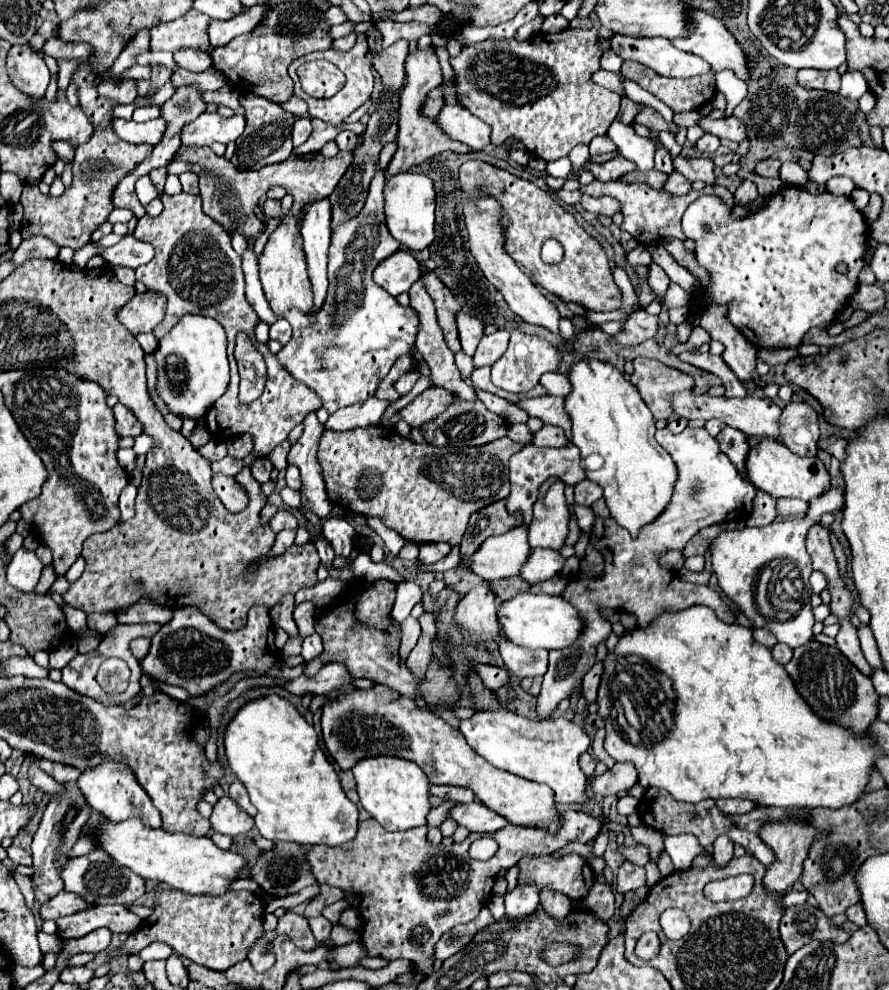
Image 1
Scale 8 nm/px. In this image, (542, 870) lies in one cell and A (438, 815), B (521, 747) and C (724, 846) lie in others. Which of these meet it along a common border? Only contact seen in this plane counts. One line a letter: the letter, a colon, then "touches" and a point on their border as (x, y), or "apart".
A: apart
B: apart
C: apart

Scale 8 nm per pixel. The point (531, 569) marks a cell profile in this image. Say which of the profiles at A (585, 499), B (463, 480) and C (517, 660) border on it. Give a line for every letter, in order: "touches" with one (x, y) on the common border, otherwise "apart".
A: apart
B: apart
C: apart

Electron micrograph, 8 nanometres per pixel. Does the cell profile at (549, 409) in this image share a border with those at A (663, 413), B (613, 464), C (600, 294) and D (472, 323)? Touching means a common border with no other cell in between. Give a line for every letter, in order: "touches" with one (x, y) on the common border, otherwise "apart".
A: apart
B: touches (569, 418)
C: apart
D: apart

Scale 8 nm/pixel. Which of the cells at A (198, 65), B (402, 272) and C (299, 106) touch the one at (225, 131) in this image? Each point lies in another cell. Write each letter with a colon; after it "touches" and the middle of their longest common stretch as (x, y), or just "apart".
A: apart
B: apart
C: apart

